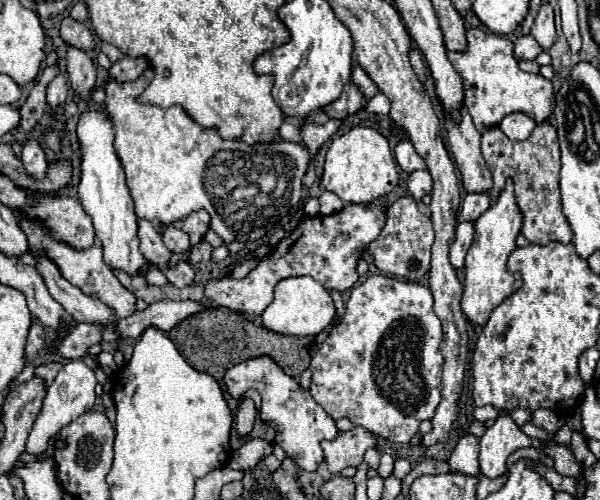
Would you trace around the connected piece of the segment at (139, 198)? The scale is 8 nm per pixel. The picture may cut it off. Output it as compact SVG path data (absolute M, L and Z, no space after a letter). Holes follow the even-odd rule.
M146 68L134 82L108 82L104 100L114 126L114 148L126 172L136 216L150 222L174 224L190 212L206 210L210 214L210 230L226 244L260 240L278 226L284 212L290 212L298 204L302 176L318 148L338 130L340 120L328 120L322 126L306 122L302 126L306 148L288 140L254 146L234 140L224 142L214 130L200 128L180 106L164 110L138 104L136 96L144 92L152 76L152 68ZM278 182L284 182L284 188L278 188Z

